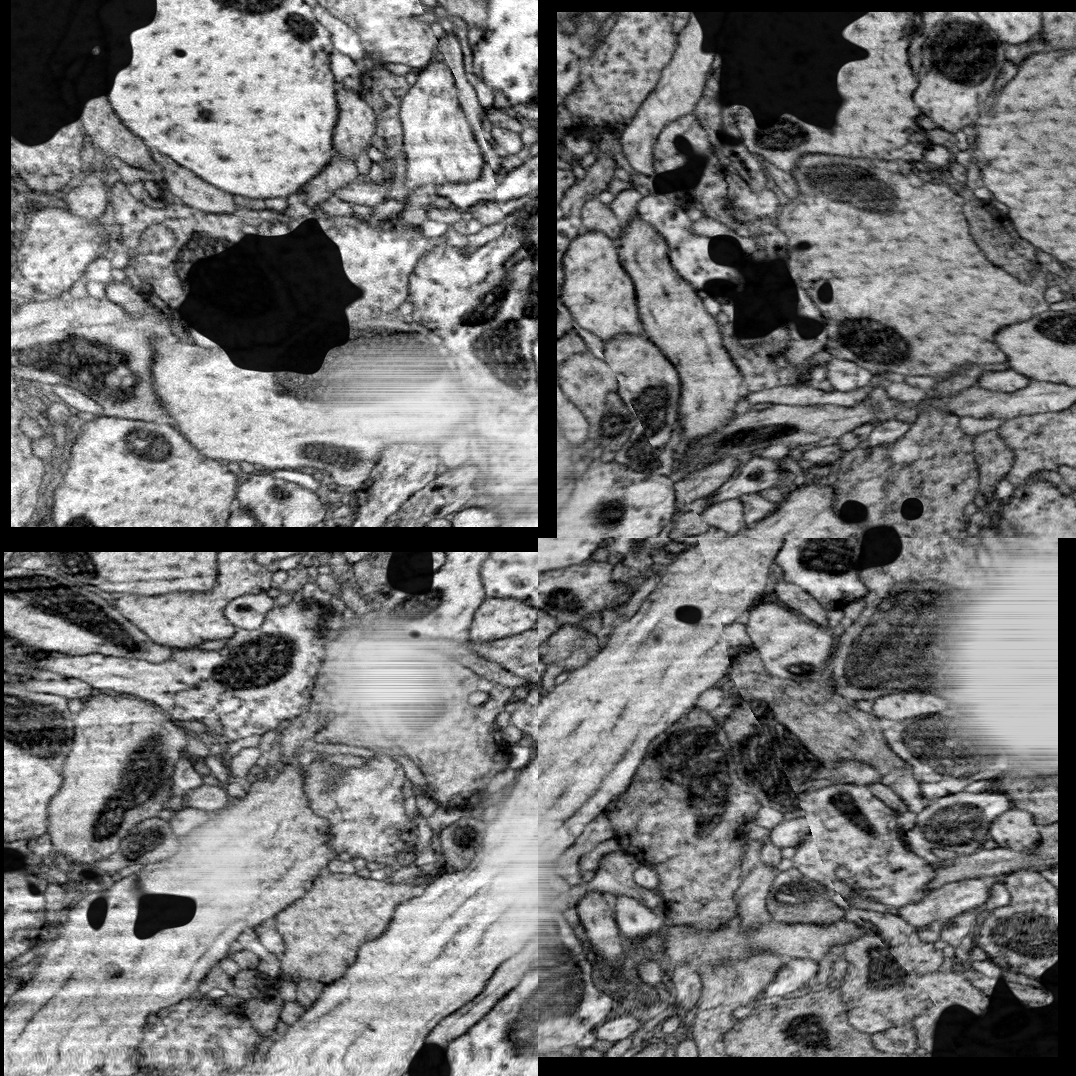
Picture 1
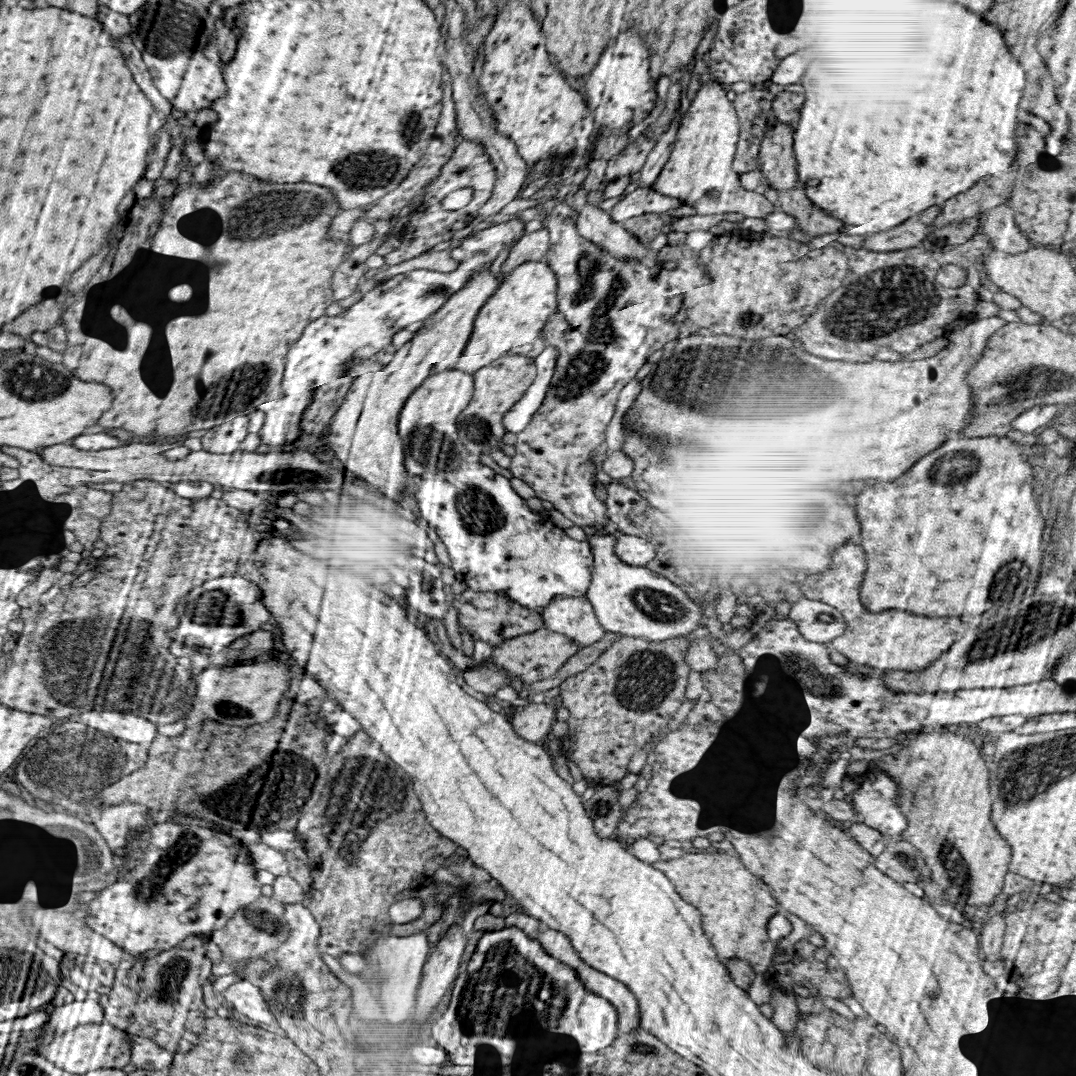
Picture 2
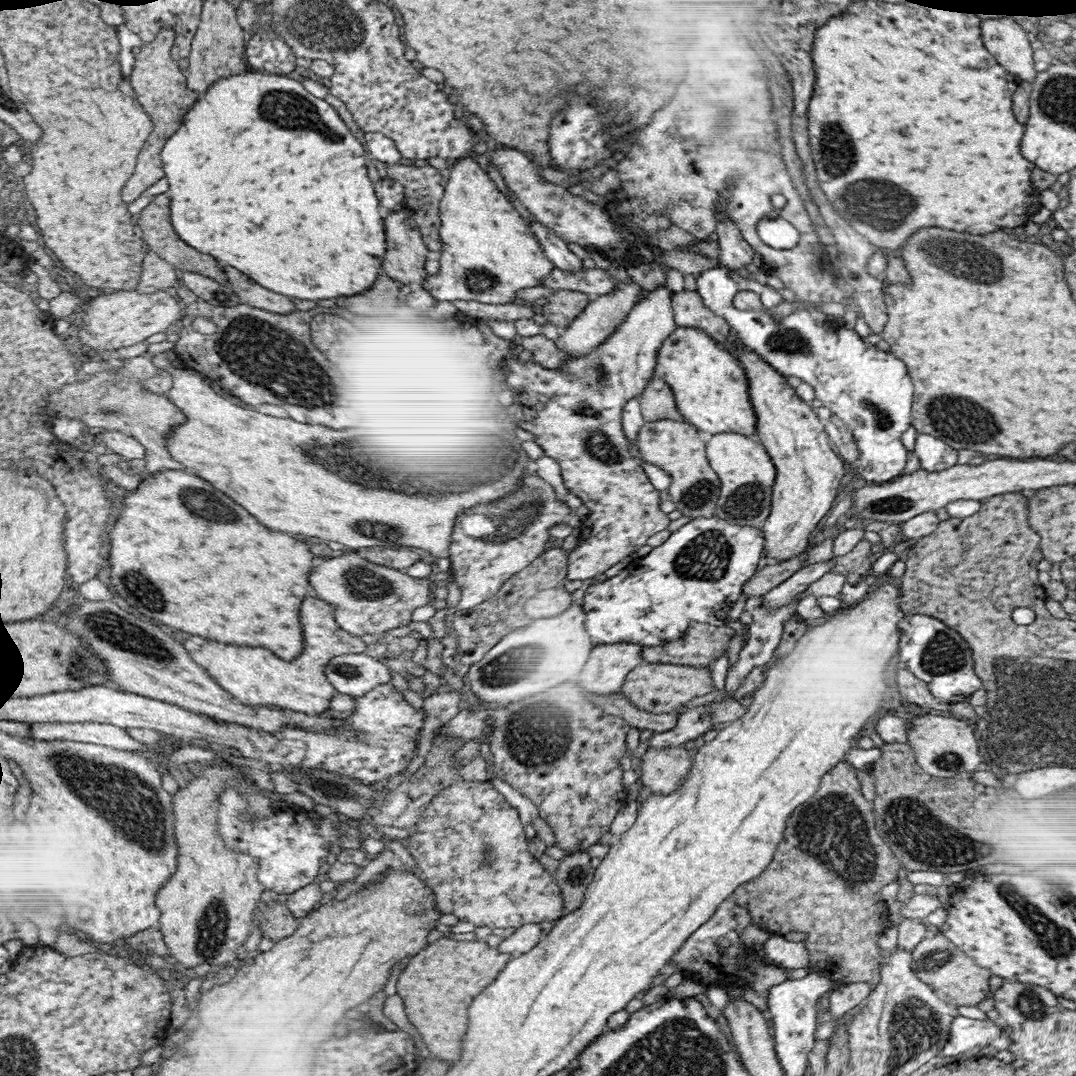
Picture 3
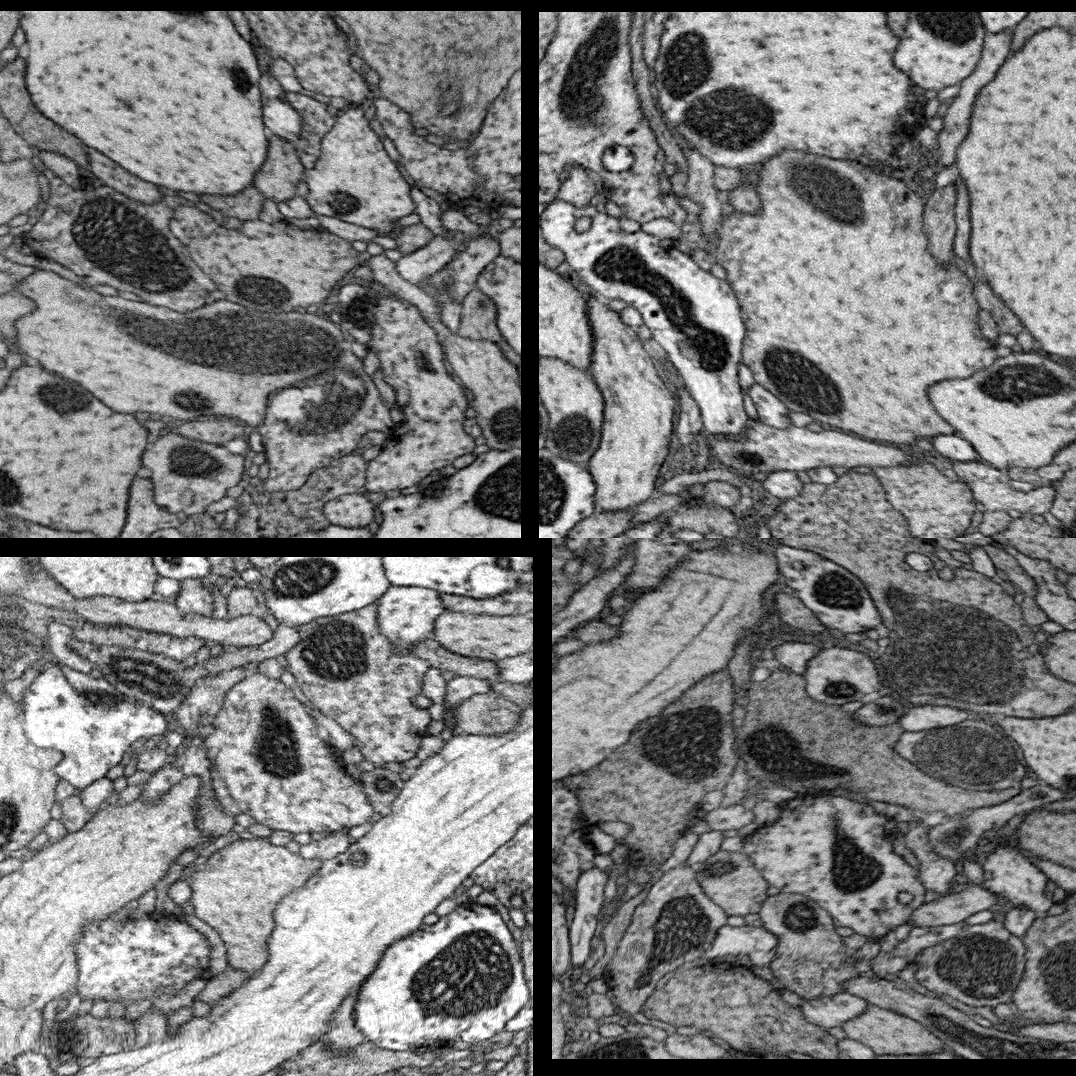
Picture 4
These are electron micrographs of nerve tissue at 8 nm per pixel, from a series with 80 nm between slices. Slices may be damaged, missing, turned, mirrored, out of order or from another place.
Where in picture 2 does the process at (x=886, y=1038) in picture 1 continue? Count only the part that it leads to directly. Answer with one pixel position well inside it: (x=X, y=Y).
(x=149, y=1055)

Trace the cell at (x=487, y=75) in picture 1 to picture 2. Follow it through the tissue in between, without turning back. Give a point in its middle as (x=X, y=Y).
(x=617, y=84)

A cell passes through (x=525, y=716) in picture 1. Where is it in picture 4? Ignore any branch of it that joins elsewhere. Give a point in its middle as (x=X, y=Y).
(x=487, y=714)

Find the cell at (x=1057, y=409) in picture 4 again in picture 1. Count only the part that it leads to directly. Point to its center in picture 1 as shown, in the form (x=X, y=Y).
(x=1073, y=348)

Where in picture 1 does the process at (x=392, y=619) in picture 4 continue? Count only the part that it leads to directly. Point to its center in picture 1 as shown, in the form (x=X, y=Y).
(x=496, y=619)

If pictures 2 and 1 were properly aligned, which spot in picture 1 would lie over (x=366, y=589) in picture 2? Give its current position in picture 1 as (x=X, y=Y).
(x=697, y=556)

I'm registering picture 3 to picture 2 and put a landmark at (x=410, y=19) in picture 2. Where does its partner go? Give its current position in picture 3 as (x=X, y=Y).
(x=839, y=39)

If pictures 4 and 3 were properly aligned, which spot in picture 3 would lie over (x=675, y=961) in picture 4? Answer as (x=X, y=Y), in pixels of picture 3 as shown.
(x=919, y=1063)

